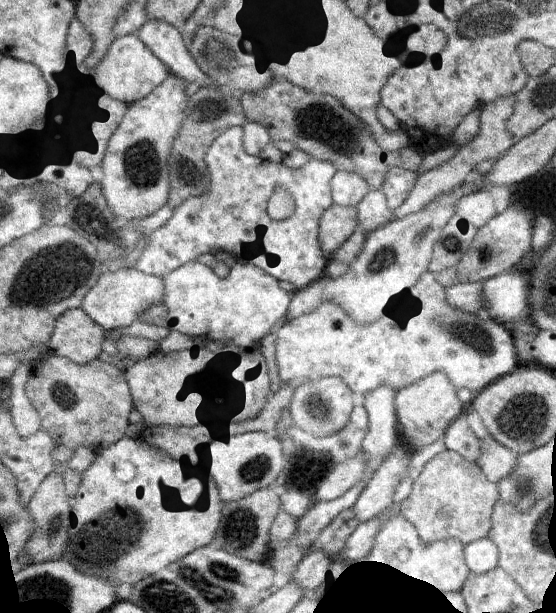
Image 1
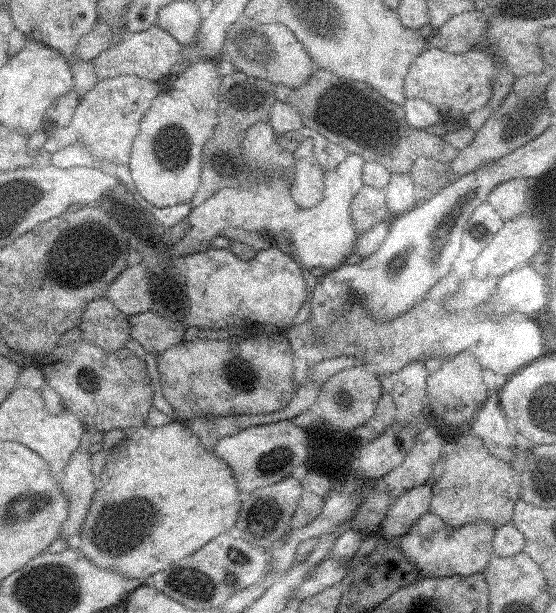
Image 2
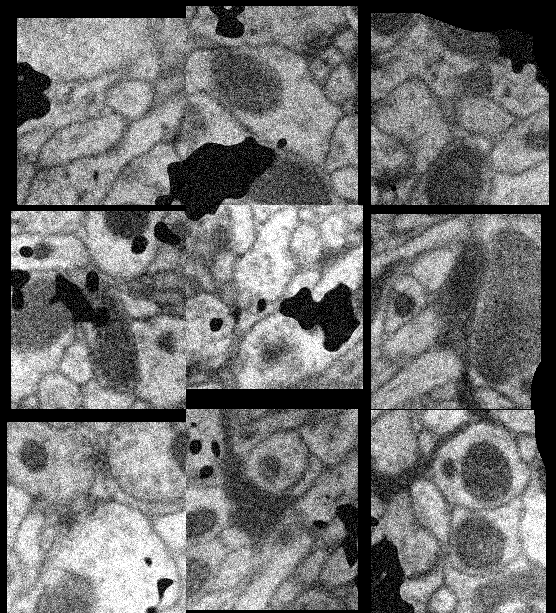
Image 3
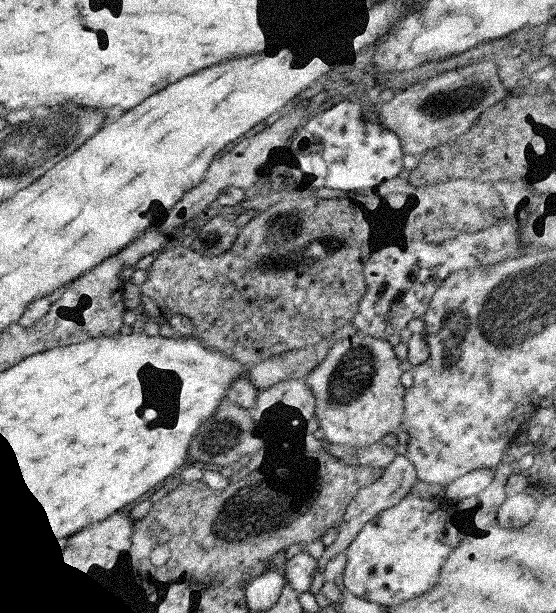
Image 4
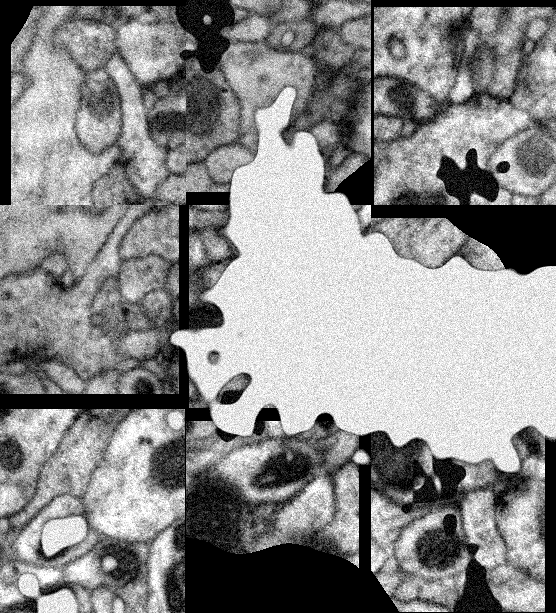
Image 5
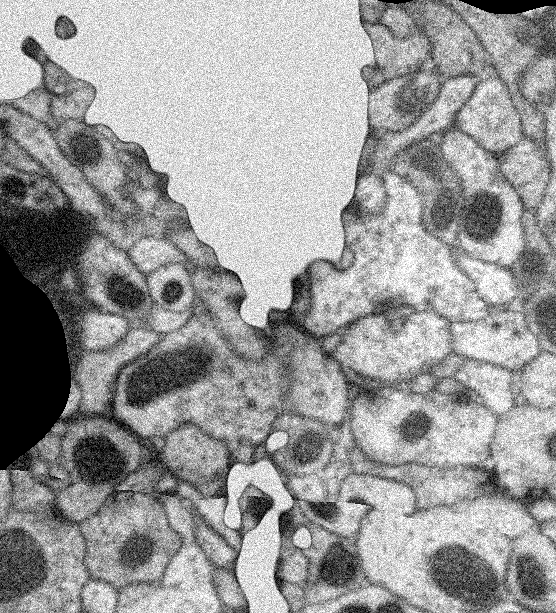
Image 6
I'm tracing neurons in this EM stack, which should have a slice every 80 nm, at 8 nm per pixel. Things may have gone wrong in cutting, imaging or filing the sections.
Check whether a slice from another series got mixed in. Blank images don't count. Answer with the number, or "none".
4

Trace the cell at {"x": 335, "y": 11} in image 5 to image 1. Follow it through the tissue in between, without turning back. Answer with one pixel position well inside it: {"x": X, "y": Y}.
{"x": 313, "y": 569}

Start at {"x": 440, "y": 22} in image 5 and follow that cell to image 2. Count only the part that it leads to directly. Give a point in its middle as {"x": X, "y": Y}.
{"x": 323, "y": 237}

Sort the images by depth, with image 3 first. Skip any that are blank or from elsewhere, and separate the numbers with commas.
3, 2, 1, 6, 5

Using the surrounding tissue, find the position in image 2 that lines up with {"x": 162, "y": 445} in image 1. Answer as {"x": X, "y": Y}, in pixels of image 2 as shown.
{"x": 186, "y": 432}

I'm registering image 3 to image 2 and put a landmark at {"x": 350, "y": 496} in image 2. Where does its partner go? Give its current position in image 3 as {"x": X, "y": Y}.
{"x": 277, "y": 556}

